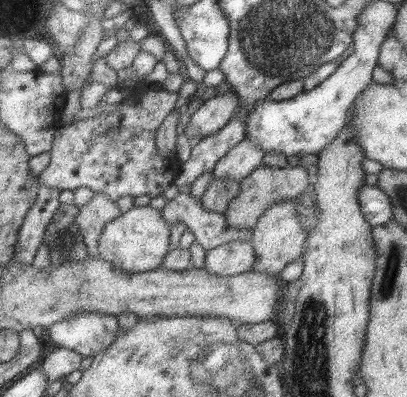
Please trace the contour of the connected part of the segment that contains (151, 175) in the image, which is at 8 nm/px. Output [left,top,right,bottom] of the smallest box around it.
[36,80,180,202]

